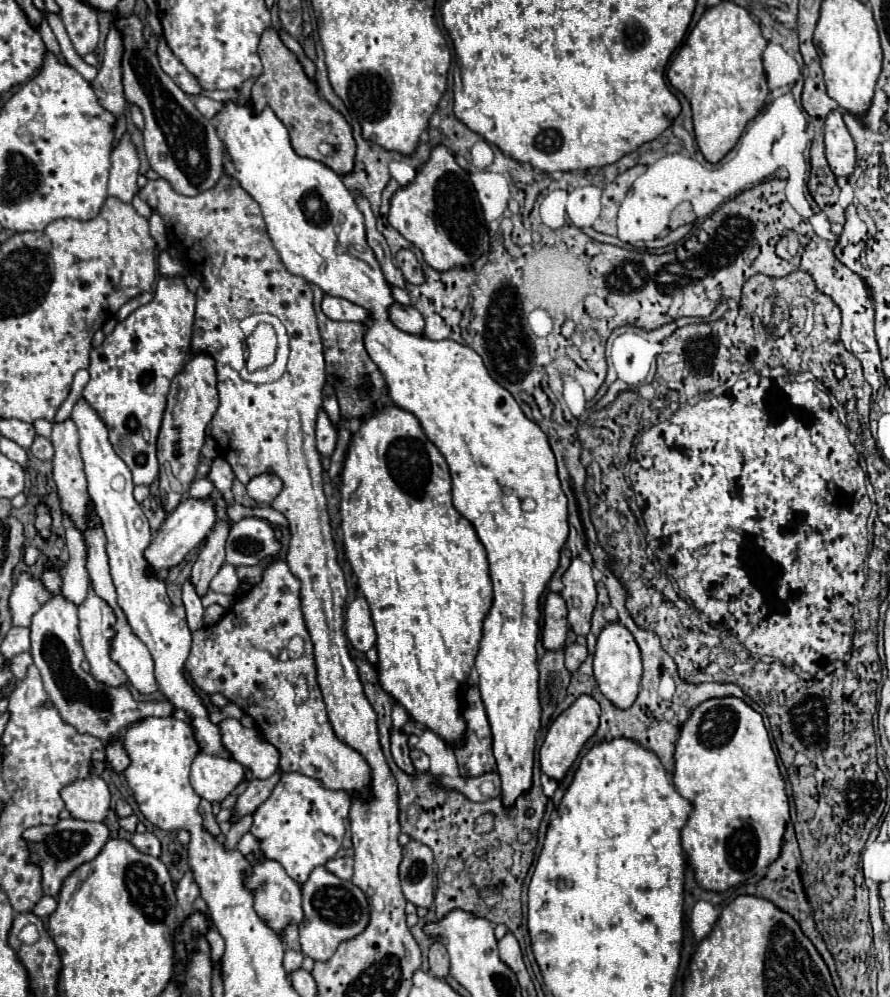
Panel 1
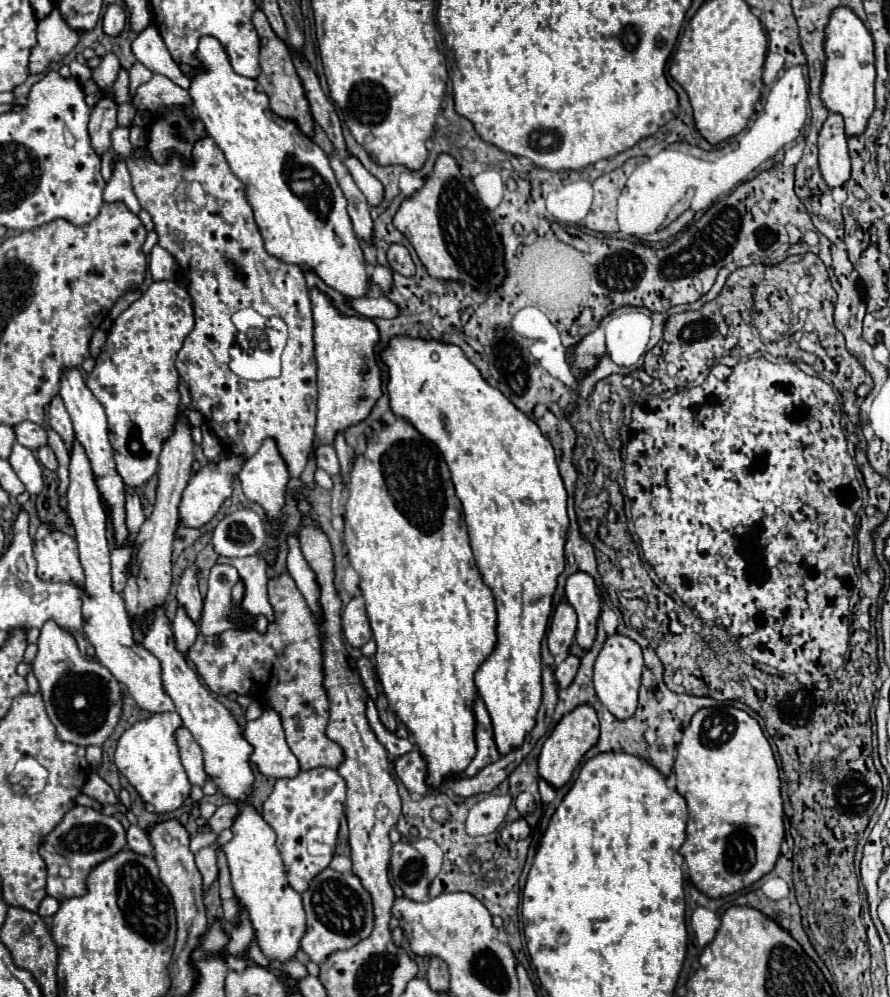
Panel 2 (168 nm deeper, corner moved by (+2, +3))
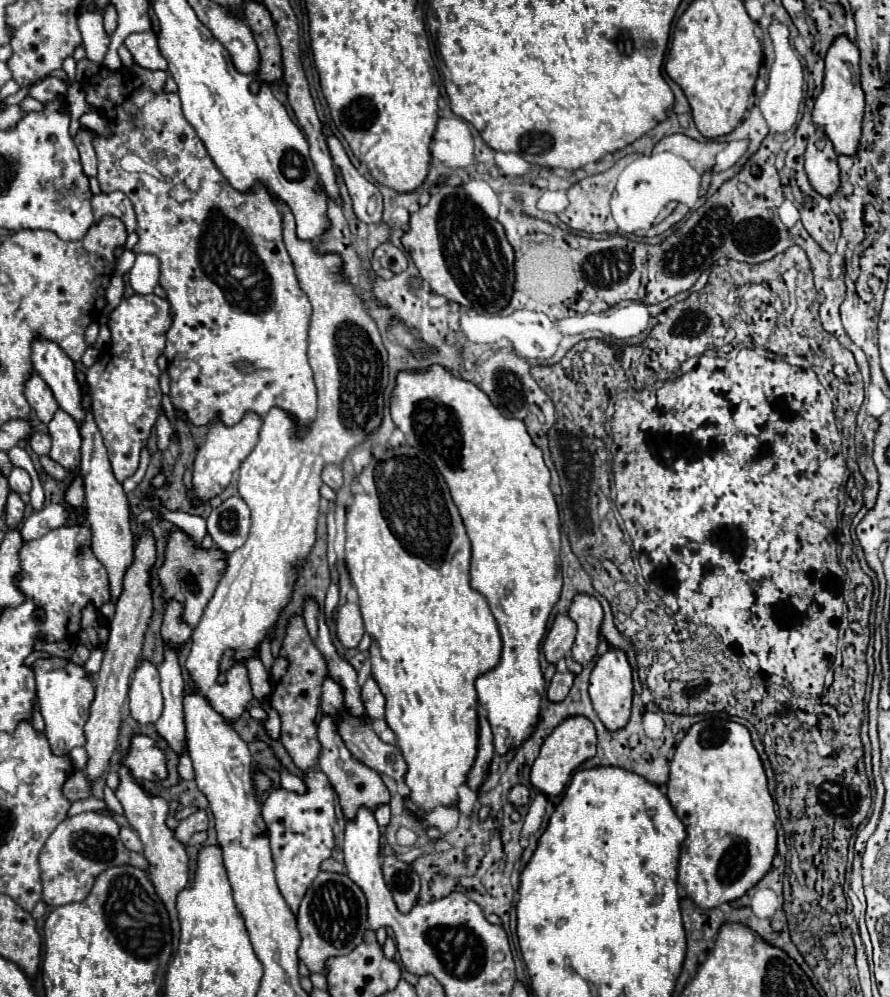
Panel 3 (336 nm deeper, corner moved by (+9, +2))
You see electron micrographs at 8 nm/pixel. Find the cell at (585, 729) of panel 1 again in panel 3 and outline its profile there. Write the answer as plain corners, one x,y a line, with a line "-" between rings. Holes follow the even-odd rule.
568,717
564,723
560,723
554,733
544,741
540,755
536,757
530,773
532,785
544,793
544,795
560,795
566,783
570,781
572,773
590,757
596,755
596,731
592,727
592,721
586,717

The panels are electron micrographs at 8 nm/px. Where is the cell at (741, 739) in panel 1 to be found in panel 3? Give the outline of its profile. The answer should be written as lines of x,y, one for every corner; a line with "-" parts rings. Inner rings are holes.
708,717
694,723
670,761
668,801
686,827
678,883
702,909
740,899
772,867
777,853
776,813
762,761
744,725

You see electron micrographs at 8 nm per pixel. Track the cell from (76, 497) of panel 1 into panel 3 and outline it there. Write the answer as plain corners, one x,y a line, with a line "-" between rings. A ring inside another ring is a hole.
32,371
30,379
24,383
24,395
26,395
30,407
36,411
38,419
48,423
52,419
54,411
58,409
58,403
54,399
50,387
44,383
44,379
36,371

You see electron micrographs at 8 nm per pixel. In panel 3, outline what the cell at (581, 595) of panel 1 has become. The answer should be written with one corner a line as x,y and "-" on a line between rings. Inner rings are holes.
576,595
570,605
568,615
578,625
578,635
572,647
572,659
580,665
590,663
596,657
600,625
604,619
602,605
598,603
596,597

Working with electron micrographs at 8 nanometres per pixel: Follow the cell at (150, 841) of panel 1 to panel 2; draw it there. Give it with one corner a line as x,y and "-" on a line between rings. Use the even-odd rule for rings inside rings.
131,826
127,830
127,844
133,852
137,854
145,854
145,856
153,856
153,846
149,840
149,834
145,830
141,830
139,826

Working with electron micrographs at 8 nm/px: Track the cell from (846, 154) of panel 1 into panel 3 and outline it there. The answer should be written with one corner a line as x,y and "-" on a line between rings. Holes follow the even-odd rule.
822,129
808,139
808,147
804,153
804,169
810,185
822,197
832,197
840,187
840,171
838,171
838,155
830,139

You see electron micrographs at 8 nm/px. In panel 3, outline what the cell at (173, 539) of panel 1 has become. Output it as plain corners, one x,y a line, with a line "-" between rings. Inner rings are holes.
252,411
244,413
242,421
232,425
232,427
224,425
220,419
212,421
212,425
208,429
208,435
206,435
206,441
198,447
198,453
196,453
196,459
194,459
194,469
192,469
194,471
194,477
192,477
194,489
192,489
192,493
196,495
194,503
208,501
208,499
222,493
222,489
232,481
234,469
238,469
242,465
242,461
256,447
260,427
262,427
262,417
252,413

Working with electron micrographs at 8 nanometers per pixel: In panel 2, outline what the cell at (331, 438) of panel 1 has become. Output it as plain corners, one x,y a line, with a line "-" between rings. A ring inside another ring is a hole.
321,444
321,446
317,446
315,448
315,460
317,460
317,466
323,468
331,476
339,472
339,460
337,460
333,444

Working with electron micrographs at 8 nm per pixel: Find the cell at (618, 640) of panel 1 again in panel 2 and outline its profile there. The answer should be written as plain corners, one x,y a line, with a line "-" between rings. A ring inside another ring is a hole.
623,634
609,636
607,642
603,644
603,650
599,652
599,656
595,660
593,682
595,682
595,692
597,692
599,700
603,702
603,706
607,706
607,710
619,720
631,718
637,708
641,670
643,670
643,656
641,656
639,644

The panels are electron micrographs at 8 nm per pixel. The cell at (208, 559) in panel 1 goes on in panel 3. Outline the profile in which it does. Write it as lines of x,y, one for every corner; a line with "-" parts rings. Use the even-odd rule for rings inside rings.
168,601
160,633
162,641
174,649
180,649
190,639
192,629
182,621
182,605
178,601

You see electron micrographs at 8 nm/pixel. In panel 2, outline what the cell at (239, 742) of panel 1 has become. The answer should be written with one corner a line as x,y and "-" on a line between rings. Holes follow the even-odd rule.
265,708
261,718
247,722
243,738
253,746
249,762
271,778
293,778
299,774
299,762
285,742
279,714

